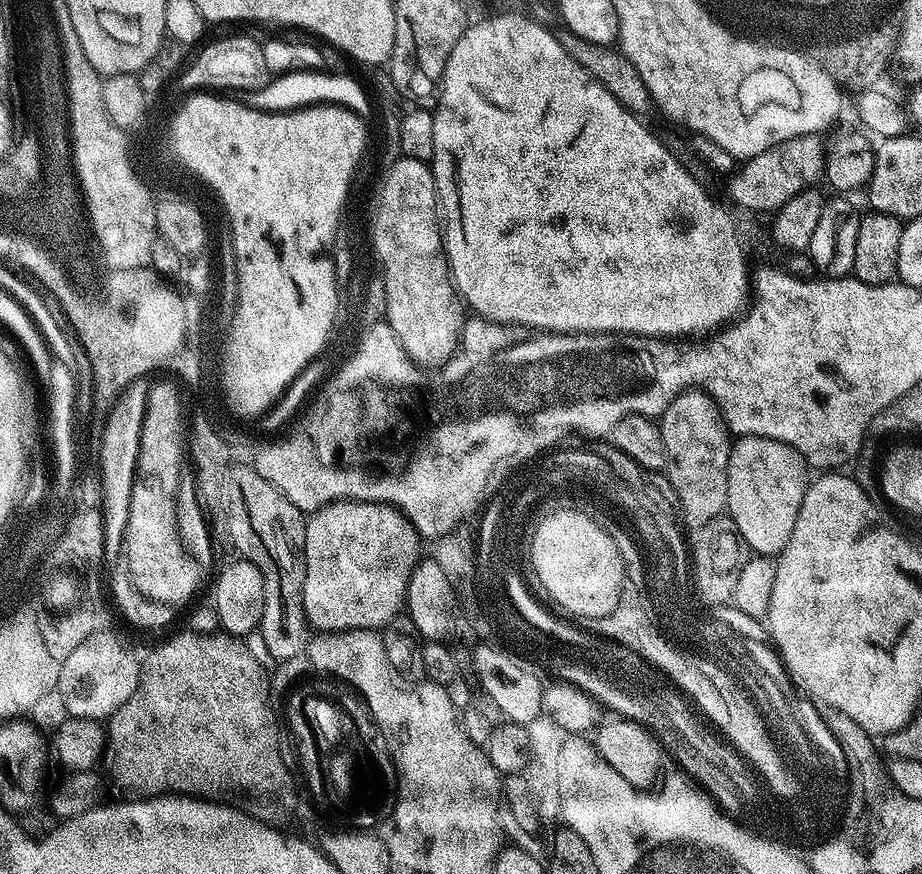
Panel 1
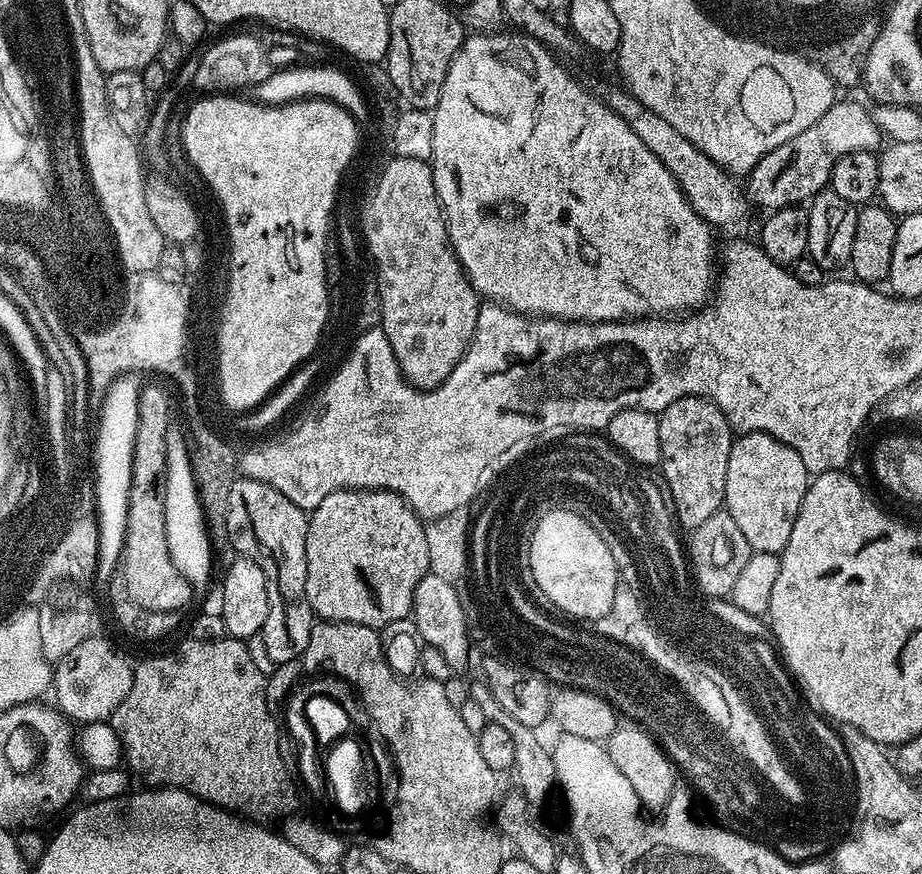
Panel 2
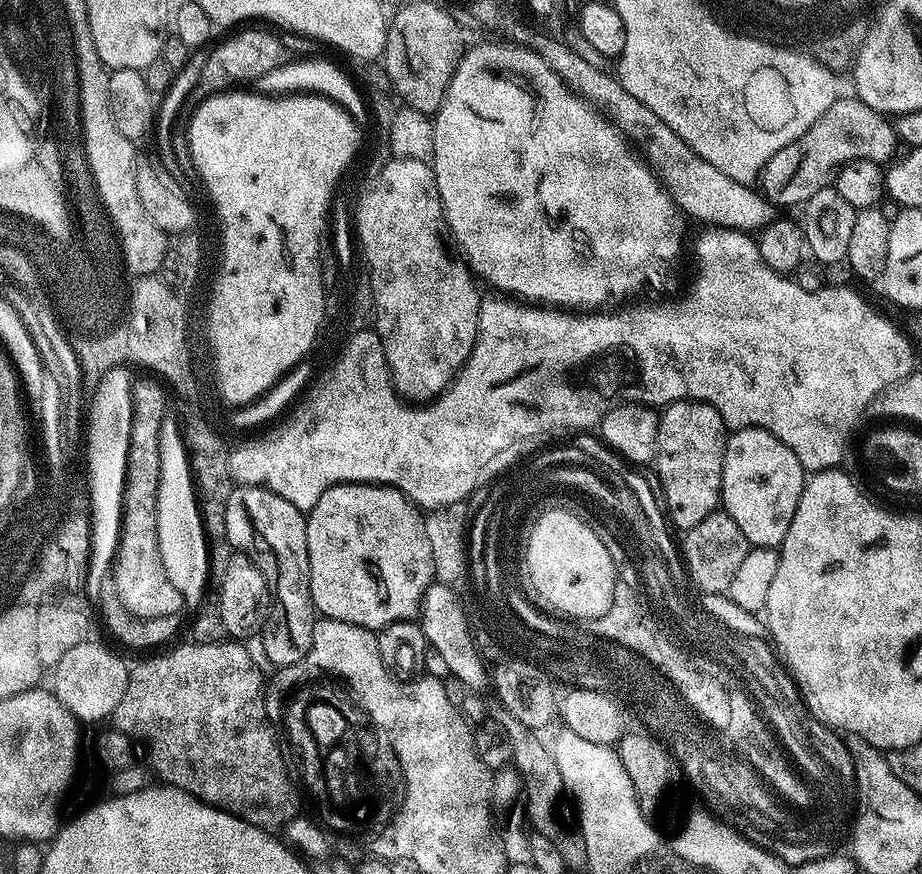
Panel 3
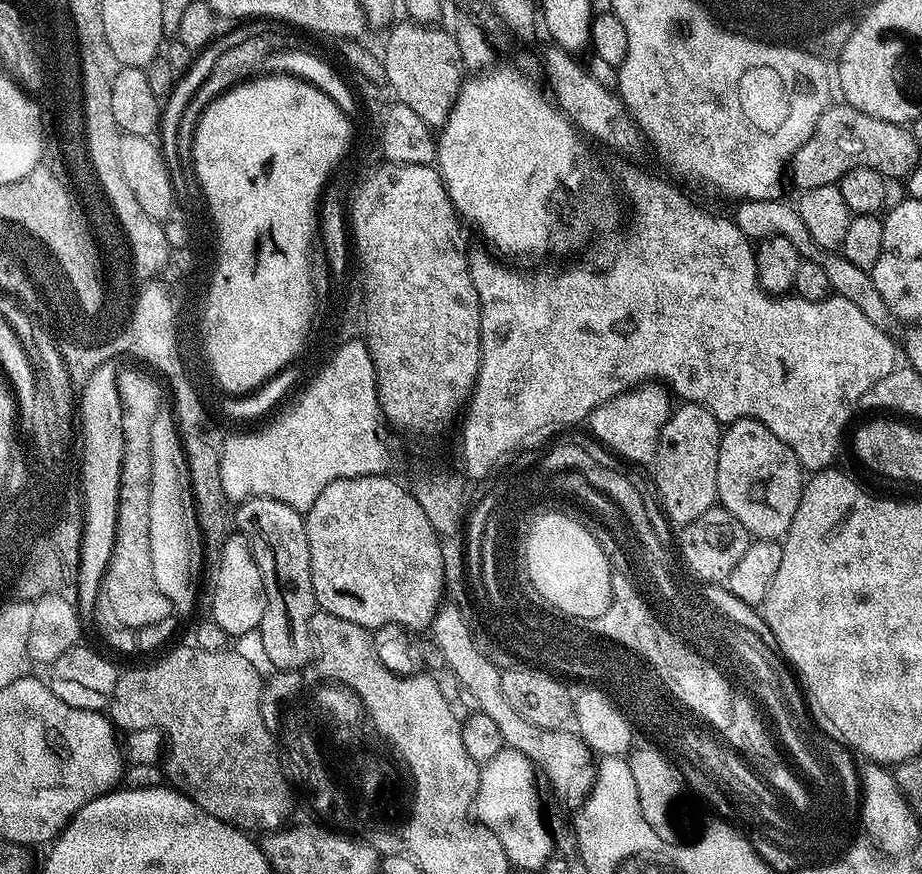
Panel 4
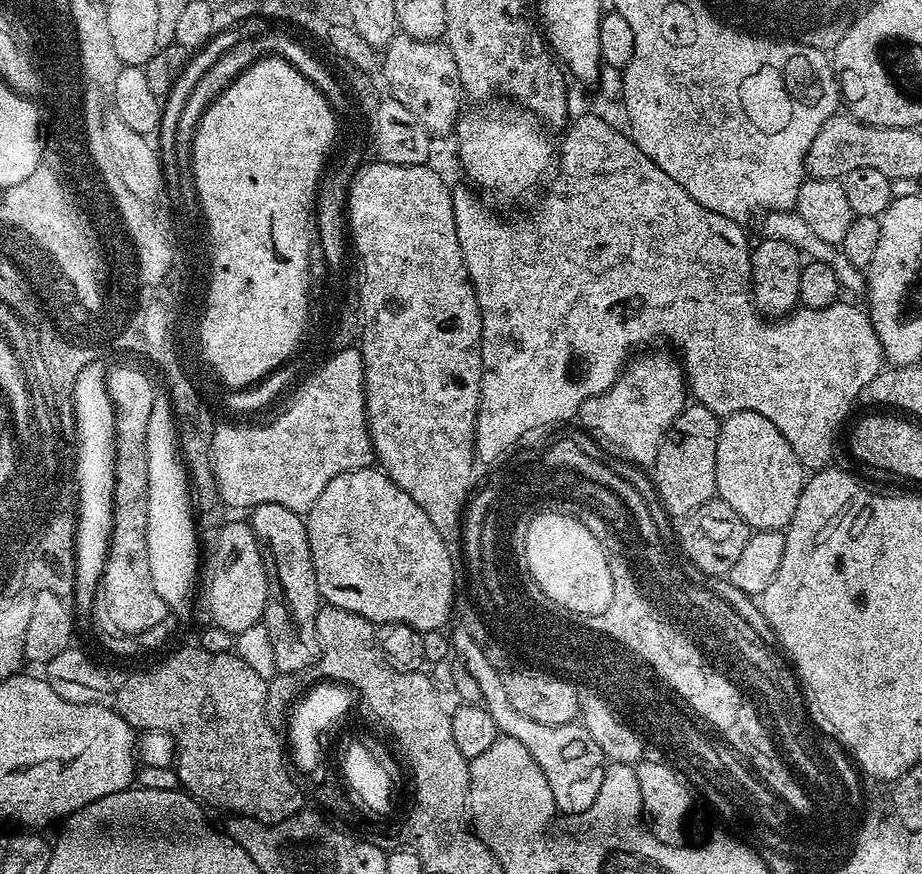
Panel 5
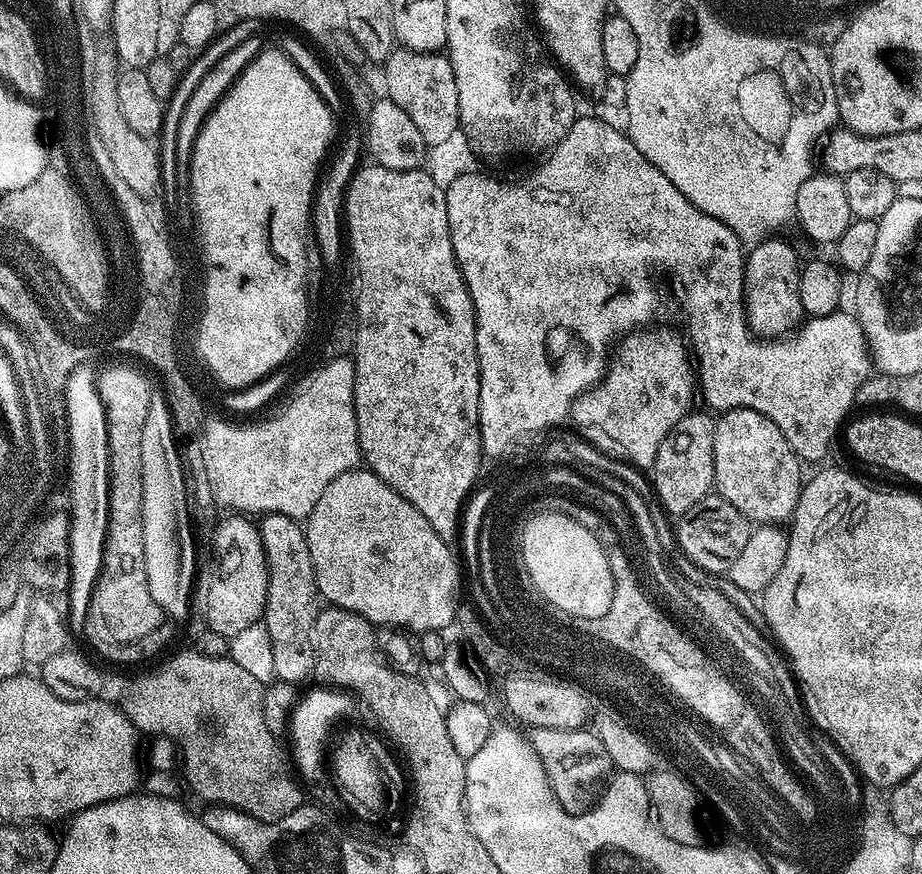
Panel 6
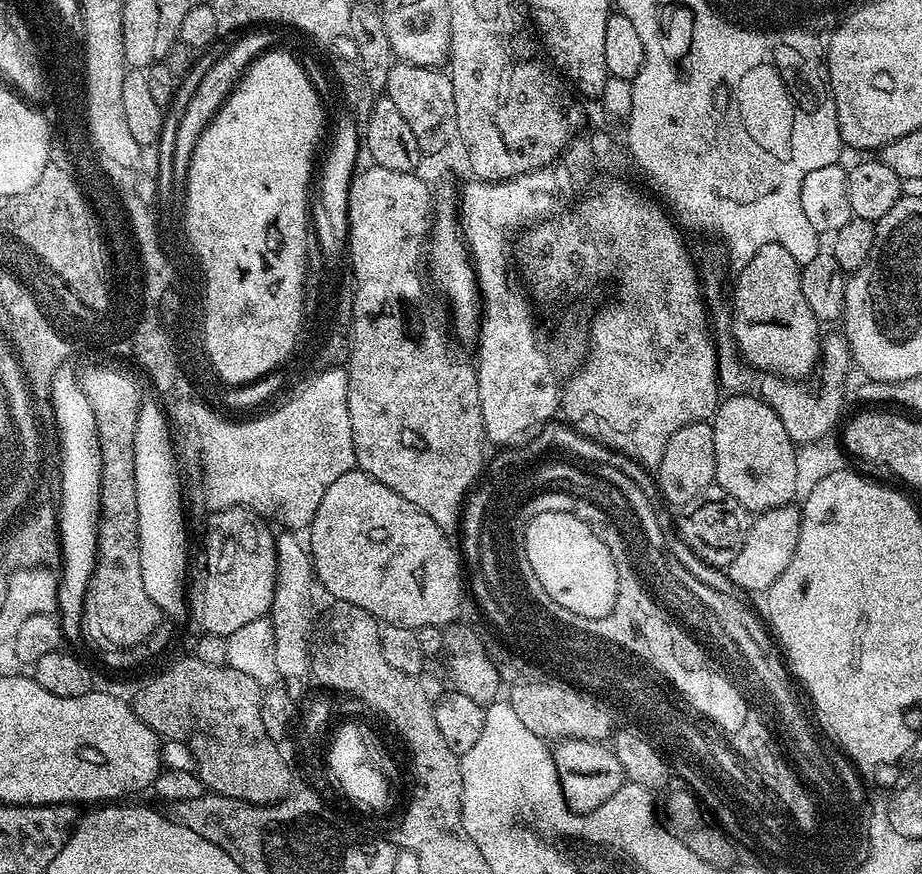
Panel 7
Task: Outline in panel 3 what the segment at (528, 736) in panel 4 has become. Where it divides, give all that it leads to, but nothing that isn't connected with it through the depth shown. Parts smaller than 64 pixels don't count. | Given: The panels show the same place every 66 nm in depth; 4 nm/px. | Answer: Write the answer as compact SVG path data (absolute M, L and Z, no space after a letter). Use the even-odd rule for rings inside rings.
M432 583L420 602L418 623L426 634L428 647L440 651L448 667L448 675L460 679L468 690L481 690L490 684L490 668L484 665L485 657L477 647L473 625L466 604L460 601L461 593L445 584Z

